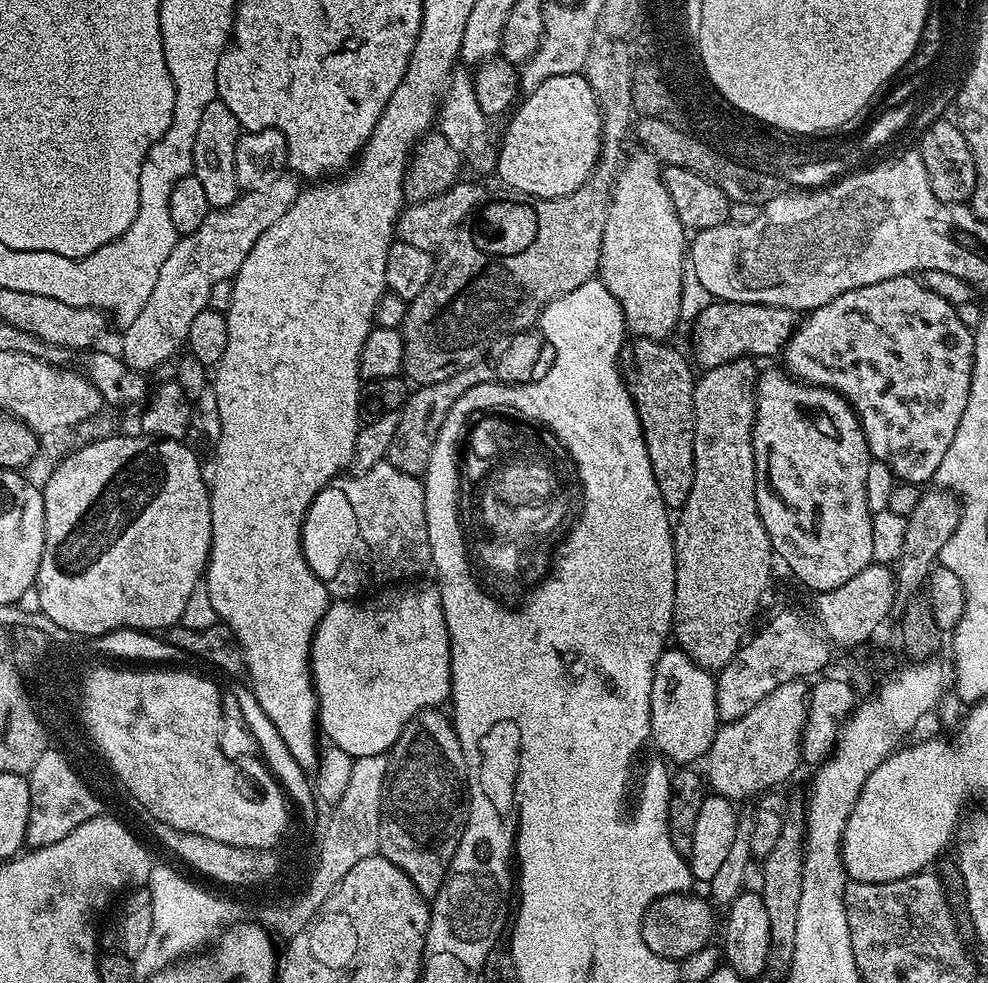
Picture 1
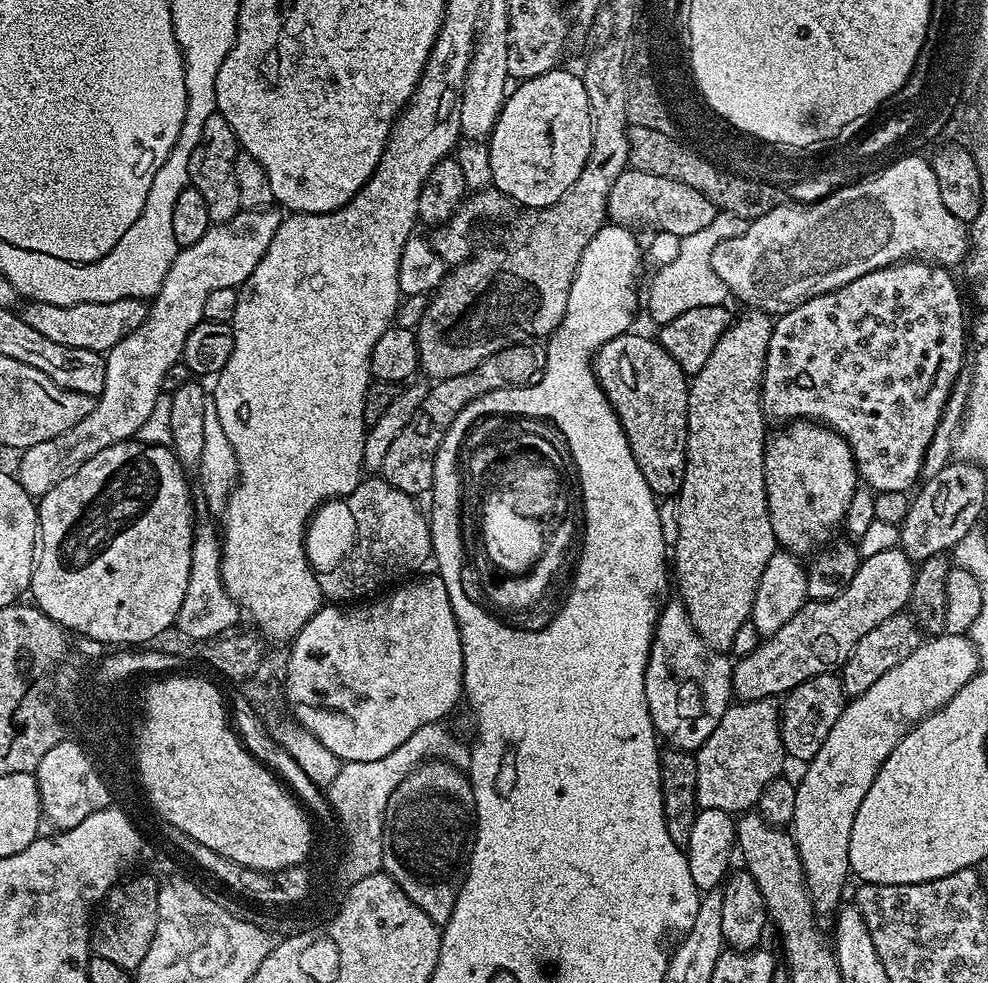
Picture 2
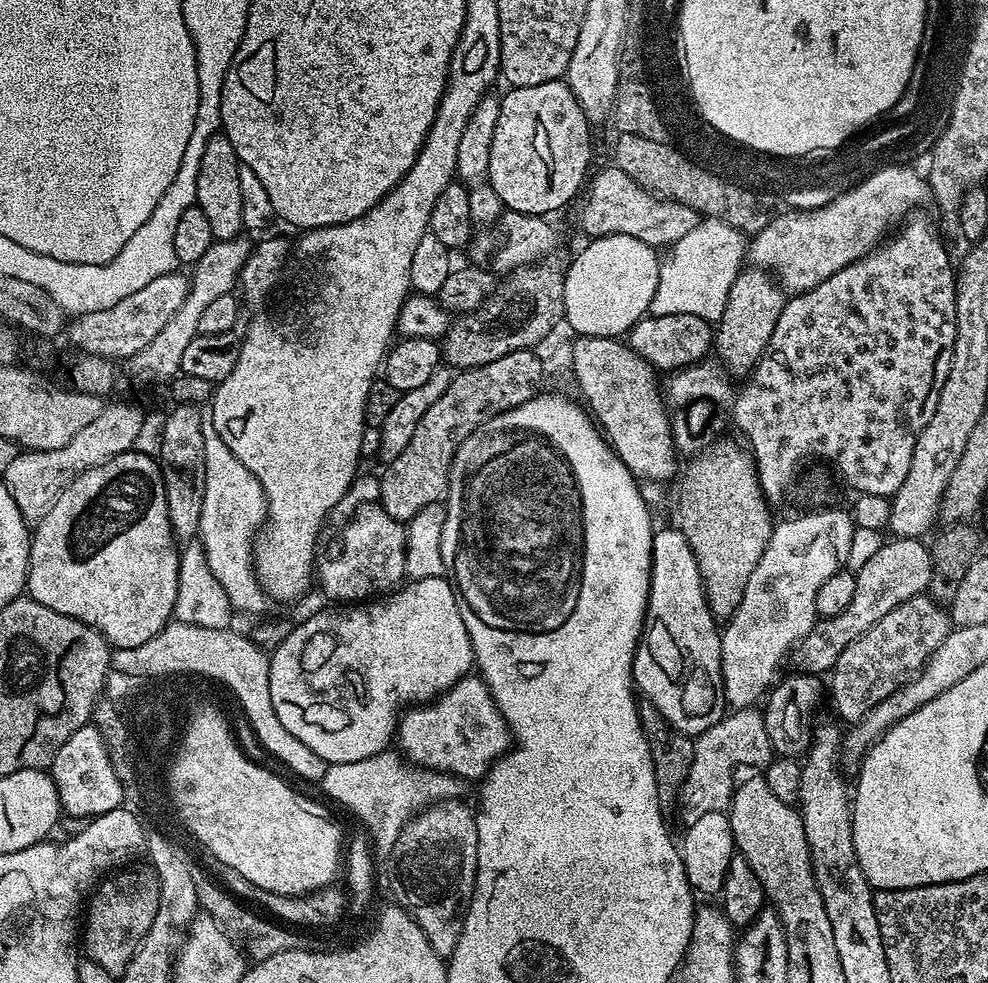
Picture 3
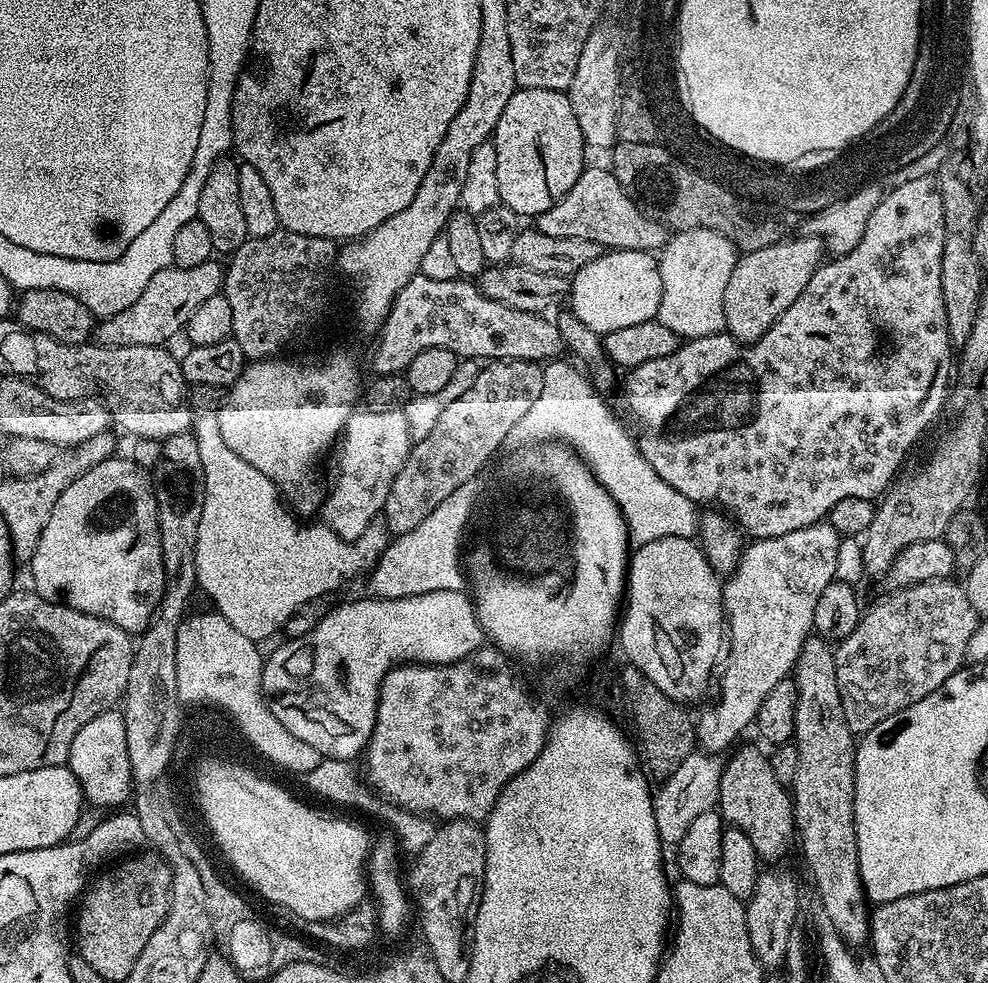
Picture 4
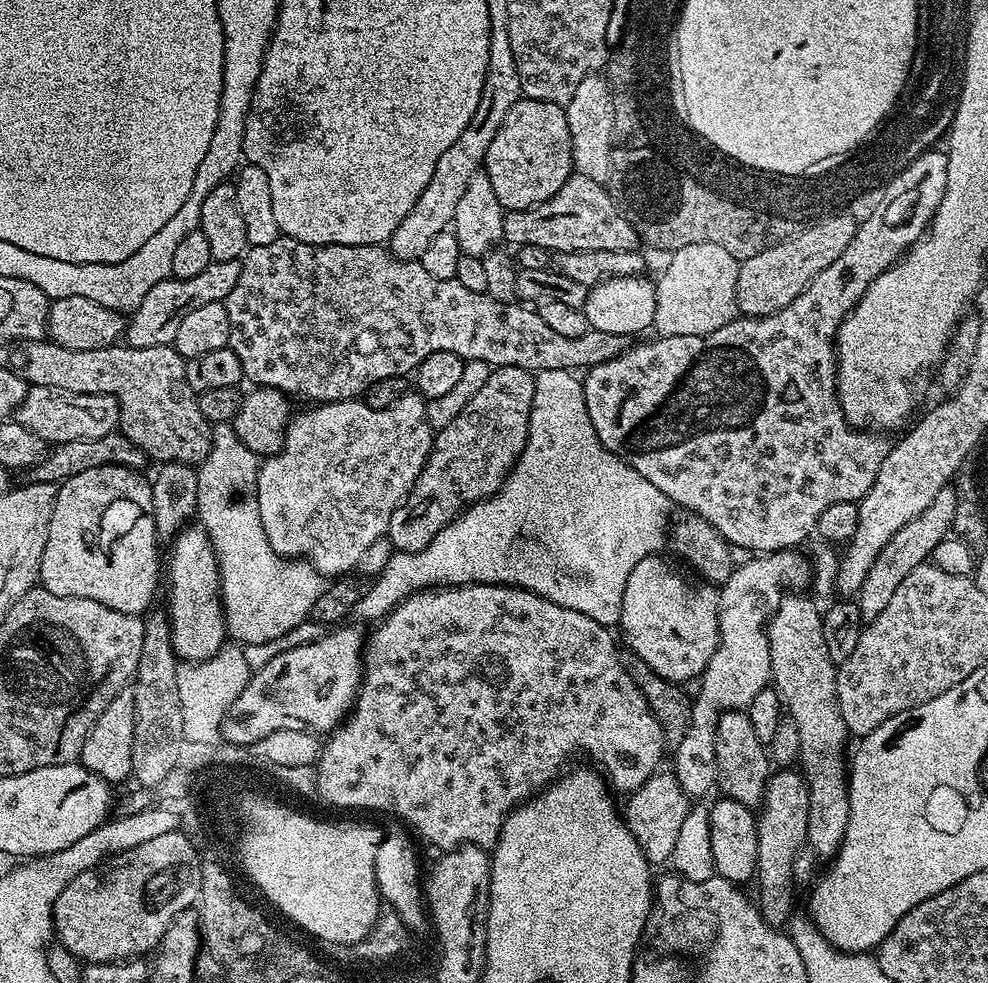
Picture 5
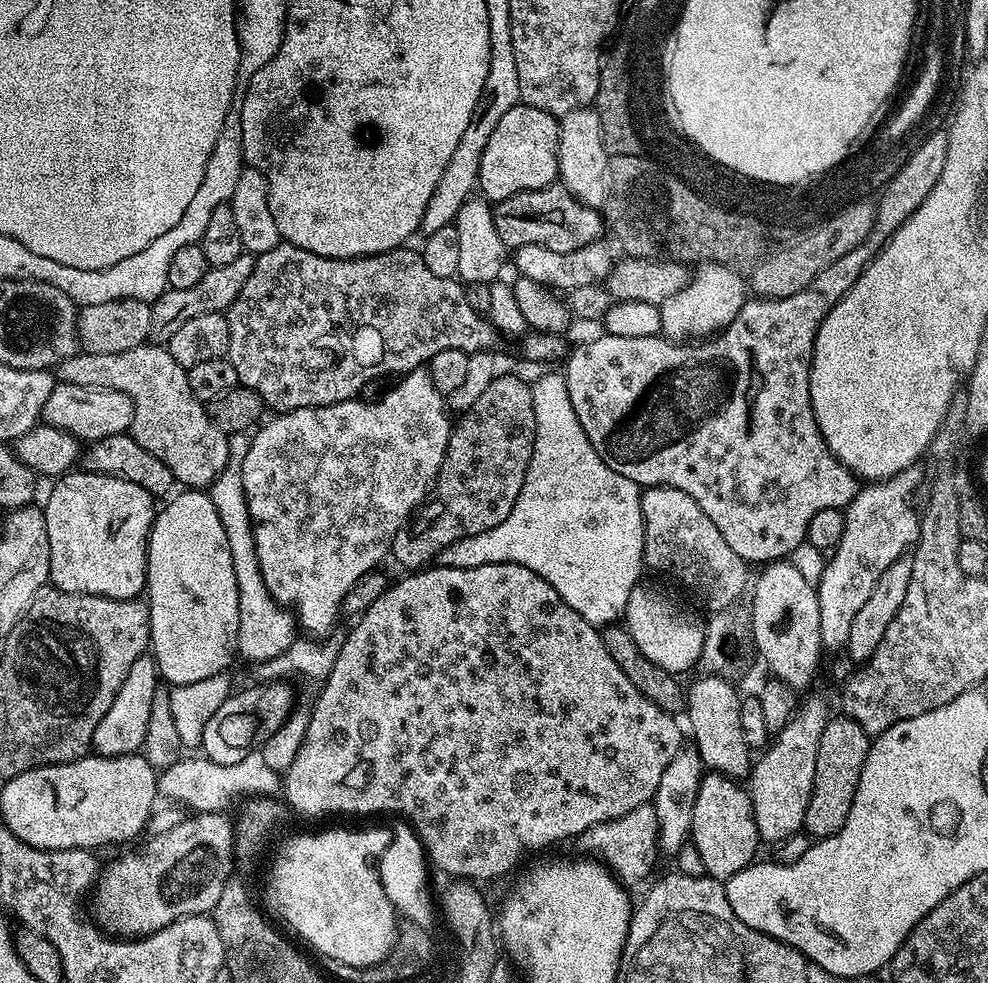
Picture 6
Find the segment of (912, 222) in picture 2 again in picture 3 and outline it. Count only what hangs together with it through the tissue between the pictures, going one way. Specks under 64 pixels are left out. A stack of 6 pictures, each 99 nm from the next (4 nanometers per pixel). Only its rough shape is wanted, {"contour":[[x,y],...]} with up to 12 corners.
{"contour":[[890,165],[821,212],[788,215],[753,248],[795,294],[875,252],[929,203]]}

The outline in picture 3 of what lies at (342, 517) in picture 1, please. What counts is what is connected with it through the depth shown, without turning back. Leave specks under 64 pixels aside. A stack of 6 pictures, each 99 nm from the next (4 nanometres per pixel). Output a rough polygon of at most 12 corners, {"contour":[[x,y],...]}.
{"contour":[[362,505],[319,565],[336,602],[406,576],[407,527]]}

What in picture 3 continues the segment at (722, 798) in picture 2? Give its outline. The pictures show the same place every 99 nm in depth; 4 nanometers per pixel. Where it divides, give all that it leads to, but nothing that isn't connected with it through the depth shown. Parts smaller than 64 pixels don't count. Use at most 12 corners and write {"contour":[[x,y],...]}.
{"contour":[[729,711],[694,740],[680,790],[685,825],[727,812],[735,768],[774,753],[763,711]]}

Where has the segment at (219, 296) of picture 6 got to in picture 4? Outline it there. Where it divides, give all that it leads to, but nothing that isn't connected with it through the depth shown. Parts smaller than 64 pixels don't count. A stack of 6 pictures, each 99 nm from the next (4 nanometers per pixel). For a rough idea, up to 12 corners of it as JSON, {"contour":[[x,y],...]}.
{"contour":[[225,265],[158,270],[95,343],[164,346],[221,295]]}

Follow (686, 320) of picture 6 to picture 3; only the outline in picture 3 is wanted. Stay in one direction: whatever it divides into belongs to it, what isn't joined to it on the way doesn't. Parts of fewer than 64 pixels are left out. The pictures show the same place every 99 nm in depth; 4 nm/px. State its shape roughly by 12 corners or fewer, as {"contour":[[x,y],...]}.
{"contour":[[703,217],[661,261],[651,315],[717,323],[742,238]]}

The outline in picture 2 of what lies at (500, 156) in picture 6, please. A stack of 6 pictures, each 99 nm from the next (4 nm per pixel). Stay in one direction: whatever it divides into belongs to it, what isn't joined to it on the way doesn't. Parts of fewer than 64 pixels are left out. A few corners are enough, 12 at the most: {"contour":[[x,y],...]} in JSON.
{"contour":[[519,81],[486,140],[491,187],[557,204],[592,149],[586,86]]}

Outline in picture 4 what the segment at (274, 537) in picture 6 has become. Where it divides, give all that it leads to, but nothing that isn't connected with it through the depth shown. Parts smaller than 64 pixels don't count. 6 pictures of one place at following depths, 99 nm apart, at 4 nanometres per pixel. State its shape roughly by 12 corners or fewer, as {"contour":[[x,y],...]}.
{"contour":[[353,411],[323,523],[342,539],[383,513],[413,443],[403,411]]}

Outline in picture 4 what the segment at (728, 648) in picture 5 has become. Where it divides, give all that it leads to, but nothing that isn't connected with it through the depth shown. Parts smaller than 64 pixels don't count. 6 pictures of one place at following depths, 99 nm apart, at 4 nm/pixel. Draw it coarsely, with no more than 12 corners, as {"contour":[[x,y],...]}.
{"contour":[[842,537],[752,540],[724,584],[726,659],[696,720],[720,754],[793,675]]}

